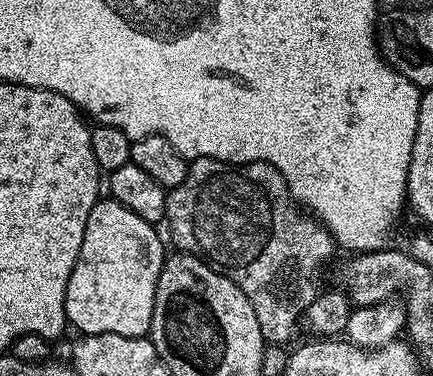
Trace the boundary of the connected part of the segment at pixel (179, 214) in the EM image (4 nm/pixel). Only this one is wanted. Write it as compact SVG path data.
M209 157L195 158L189 164L186 179L182 179L182 183L178 183L178 187L174 187L168 193L167 225L169 231L172 232L172 241L176 244L175 248L179 252L189 253L205 261L211 269L218 271L223 277L233 281L246 295L246 299L250 299L250 303L254 307L254 315L258 315L258 327L262 327L262 335L265 342L283 346L289 344L288 340L295 335L296 328L301 328L304 313L314 303L316 294L321 292L320 272L323 271L324 264L332 257L334 242L332 236L328 233L327 227L320 224L315 217L309 215L292 200L288 184L285 183L283 175L273 165L267 165L265 161L252 161L246 166L237 167L229 162L215 161Z

